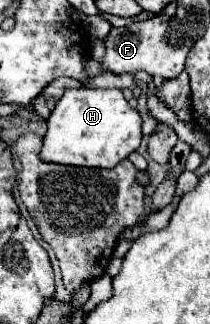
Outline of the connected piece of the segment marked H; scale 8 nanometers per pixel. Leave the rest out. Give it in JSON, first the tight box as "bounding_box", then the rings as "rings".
{"bounding_box":[40,88,142,168],"rings":[[[120,88],[66,90],[48,116],[48,130],[40,158],[54,164],[112,168],[128,158],[142,142],[142,114],[130,108]]]}

